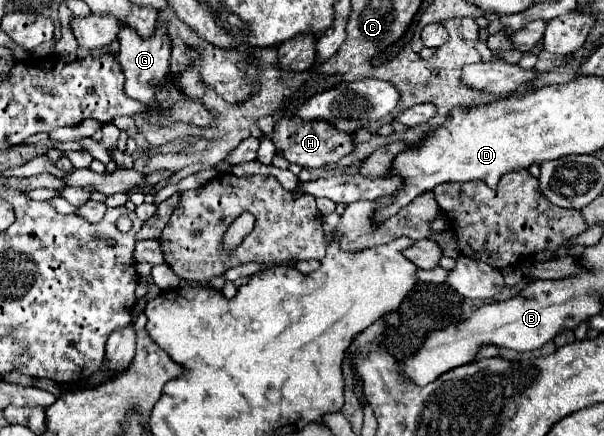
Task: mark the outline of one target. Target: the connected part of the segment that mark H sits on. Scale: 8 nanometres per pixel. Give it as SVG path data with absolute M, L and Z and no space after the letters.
M284 116L276 126L276 150L282 154L288 162L300 164L304 168L320 168L328 164L336 164L340 158L350 154L354 150L354 134L344 134L336 130L330 122L324 120L314 120L314 122L304 122L302 118L298 120L296 116Z

